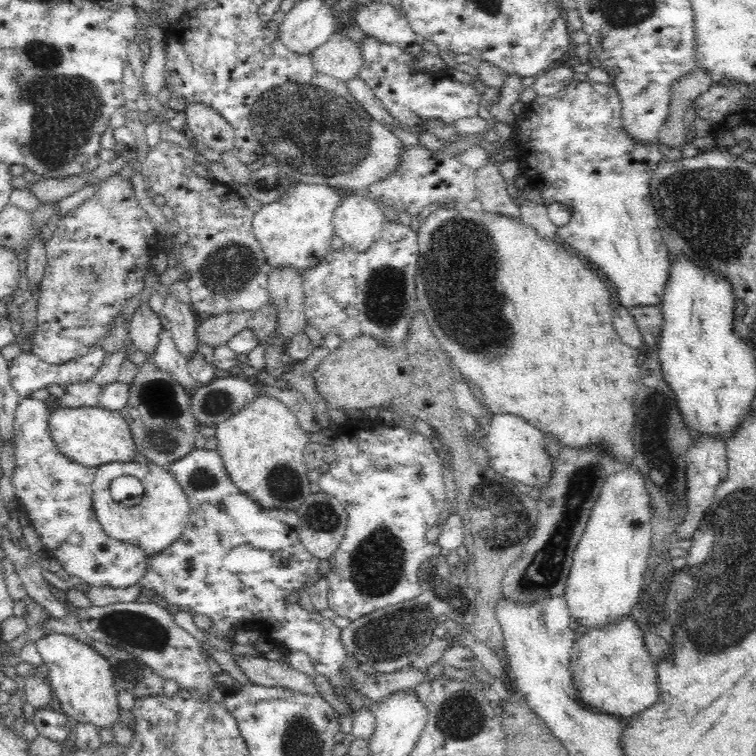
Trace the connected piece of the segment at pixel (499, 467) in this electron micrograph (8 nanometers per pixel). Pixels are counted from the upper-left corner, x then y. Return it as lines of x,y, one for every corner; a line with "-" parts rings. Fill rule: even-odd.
498,413
493,416
487,425
487,434
484,438
484,447
488,453
488,464
502,476
511,479
517,484
543,487
550,482
555,459
546,453
543,432
534,425
528,424
520,416

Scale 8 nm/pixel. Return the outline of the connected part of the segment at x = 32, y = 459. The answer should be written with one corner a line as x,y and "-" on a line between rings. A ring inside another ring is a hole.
31,397
24,398
16,409
13,422
15,467
10,478
20,504
19,508
28,514
32,527
36,529
44,545
45,556
56,558
62,564
62,568
69,572
74,582
86,582
89,586
110,586
111,588
128,588
136,585
145,575
149,557
136,544
109,538
102,530
102,525
95,517
92,502
92,482
96,468
88,468
72,462
57,449
48,426
52,412
46,402
-
74,532
82,536
80,544
68,543
68,536

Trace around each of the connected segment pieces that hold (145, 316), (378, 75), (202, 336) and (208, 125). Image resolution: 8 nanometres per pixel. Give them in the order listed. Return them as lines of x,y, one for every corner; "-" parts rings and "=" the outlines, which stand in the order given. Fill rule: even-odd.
148,303
140,304
136,308
130,320
129,338
135,349
146,354
147,360
152,361
152,356
160,342
162,328
158,314
150,309
=
366,36
363,43
360,44
360,48
362,49
364,63
360,66
357,76
366,81
366,84
379,98
384,109
388,110
388,113
392,113
395,120
398,120
401,126
409,126
409,129
418,126
424,129
428,120
442,120
447,124
454,124
454,122
458,122
458,120
464,118
479,116
480,96
486,92
486,85
482,83
482,80
474,78
474,82
467,88
466,84
460,83
450,77
438,78
434,73
422,74
415,71
415,64
413,63
415,56
406,54
400,46
378,42
371,36
=
224,312
218,314
218,316
204,316
195,330
197,341
208,344
213,349
220,345
226,345
235,334
249,328
253,314
254,312
=
201,102
190,104
184,112
187,117
185,131
200,150
206,147
222,156
233,149
234,128
218,112

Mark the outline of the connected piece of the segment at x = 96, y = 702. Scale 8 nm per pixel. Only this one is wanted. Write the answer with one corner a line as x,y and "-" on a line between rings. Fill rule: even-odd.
50,633
40,639
34,647
35,656
44,661
43,676
51,688
56,701
61,704
60,711
72,722
87,722
103,729
112,728
118,722
118,691
112,666
108,660
90,645
61,633

